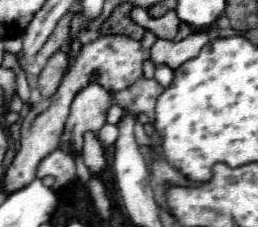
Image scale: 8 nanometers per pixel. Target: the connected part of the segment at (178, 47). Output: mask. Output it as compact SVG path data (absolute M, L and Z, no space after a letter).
M190 33L182 41L156 39L156 43L148 51L148 59L158 67L166 65L170 69L178 69L184 61L190 61L200 53L200 49L212 39L212 33Z

